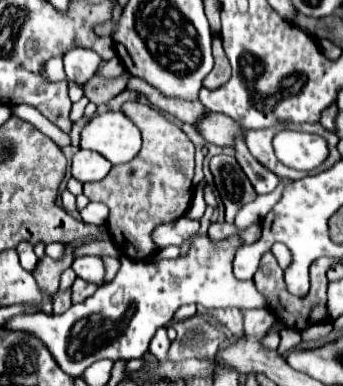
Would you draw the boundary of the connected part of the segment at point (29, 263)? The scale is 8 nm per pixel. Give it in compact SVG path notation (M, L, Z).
M22 242L18 248L18 256L20 256L20 264L28 270L28 272L32 272L32 270L36 270L36 264L38 264L38 258L36 258L36 254L34 254L34 248L30 246L30 242Z

